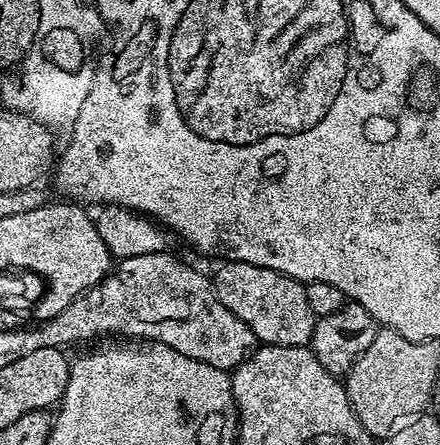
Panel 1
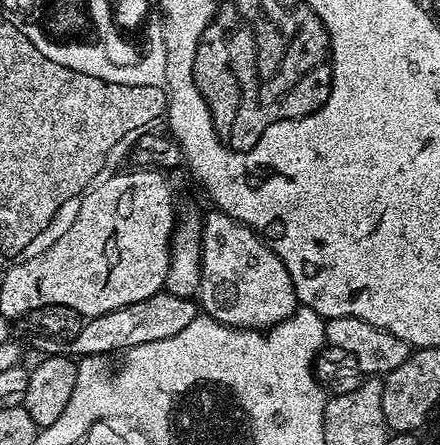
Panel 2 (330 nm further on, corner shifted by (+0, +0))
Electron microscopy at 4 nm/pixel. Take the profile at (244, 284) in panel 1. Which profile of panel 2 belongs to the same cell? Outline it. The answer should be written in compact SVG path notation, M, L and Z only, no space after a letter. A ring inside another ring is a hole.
M219 210L203 217L198 304L220 324L261 330L281 324L298 307L294 282L278 254L253 228Z

